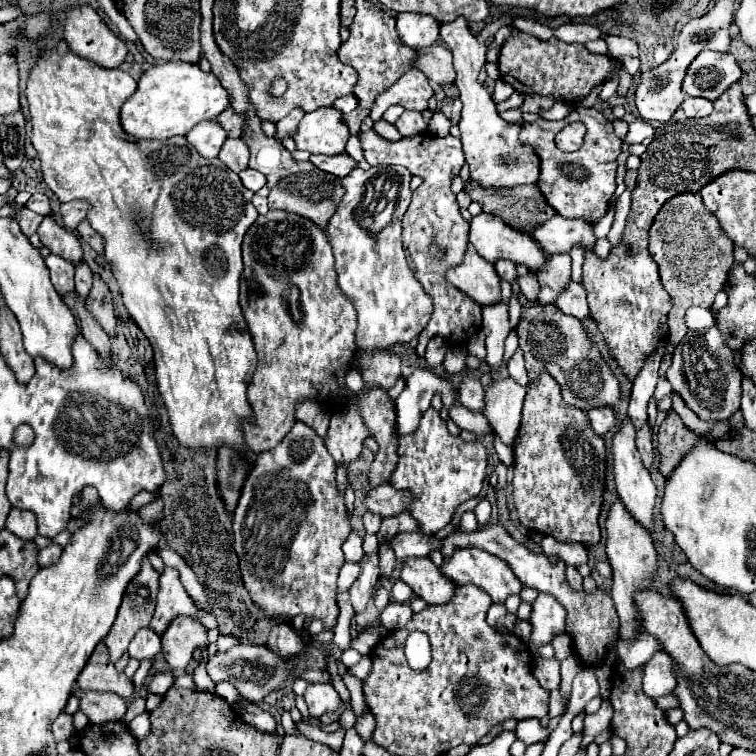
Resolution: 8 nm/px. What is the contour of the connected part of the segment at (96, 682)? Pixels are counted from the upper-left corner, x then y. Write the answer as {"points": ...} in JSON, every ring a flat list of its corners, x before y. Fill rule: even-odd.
{"points":[[100,641,90,655,84,671,76,679,78,687,84,691,106,691,116,693,124,699,128,699,134,693,134,683,124,673,118,673,116,667,110,663,108,647]]}

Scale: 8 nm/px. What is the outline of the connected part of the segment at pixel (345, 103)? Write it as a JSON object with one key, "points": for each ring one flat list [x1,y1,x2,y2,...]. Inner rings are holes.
{"points":[[350,93,350,95,342,95,342,99,336,99,336,103,332,103,334,109,338,109,340,113,350,113,354,107,356,107,356,97]]}

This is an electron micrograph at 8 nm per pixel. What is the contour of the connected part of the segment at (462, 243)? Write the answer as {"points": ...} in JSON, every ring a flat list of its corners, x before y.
{"points":[[368,131,360,133,360,143,364,149,364,159,370,165,402,165,412,171,412,175,420,175,424,179,424,183,416,191,412,191,412,201,402,219,402,243,408,255,408,265,434,301,434,313,424,331,418,335,416,355,424,357,424,349,434,335,444,337,452,345,466,343,480,331,482,307,444,279,444,271,448,267,456,267,458,263,462,263,468,245,468,221,462,219,456,195,450,191,452,177,460,173,460,167,464,163,460,139,452,135,440,139,422,133,392,143,382,137,378,139,374,131]]}

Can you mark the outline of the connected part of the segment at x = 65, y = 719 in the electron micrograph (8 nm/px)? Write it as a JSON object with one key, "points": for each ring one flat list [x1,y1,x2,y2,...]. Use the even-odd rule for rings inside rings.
{"points":[[60,713,58,719,52,723,52,735,56,741,68,741,68,737,74,733,74,723,72,723,72,715]]}

